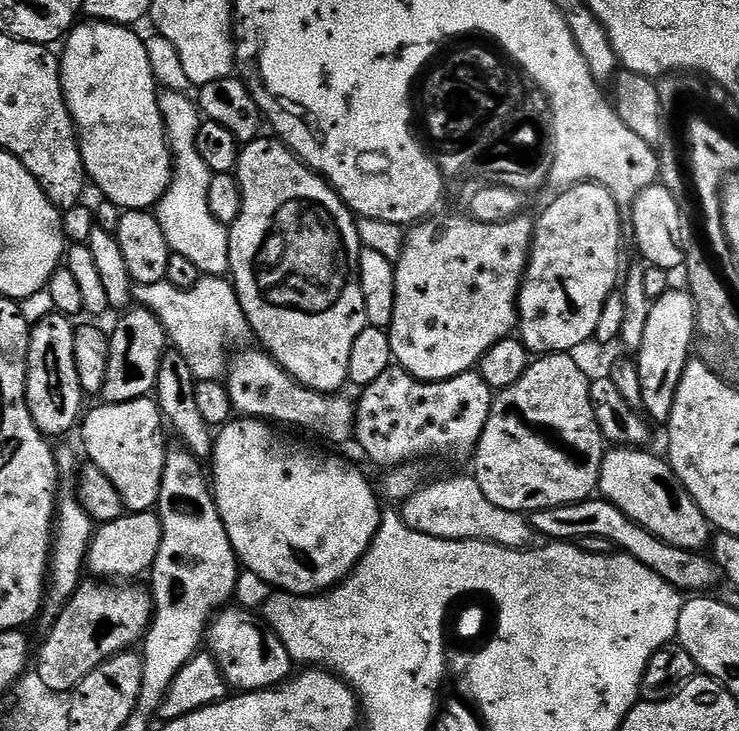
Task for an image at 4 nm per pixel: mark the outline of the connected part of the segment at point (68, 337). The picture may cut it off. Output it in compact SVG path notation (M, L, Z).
M51 314L33 323L28 337L28 409L36 429L45 437L60 436L77 427L81 419L80 383L74 366L74 334L76 328L67 316Z

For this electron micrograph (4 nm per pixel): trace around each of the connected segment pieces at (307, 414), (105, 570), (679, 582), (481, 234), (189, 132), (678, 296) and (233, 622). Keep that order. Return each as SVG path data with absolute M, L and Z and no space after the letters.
M263 350L244 351L237 351L231 357L226 373L230 402L241 417L263 420L273 426L285 424L288 428L301 428L332 444L344 444L353 439L356 431L356 404L353 401L348 401L344 394L325 394L304 388Z
M155 511L150 512L128 512L122 518L118 518L109 524L99 525L95 529L92 544L88 547L88 559L86 568L93 577L115 578L120 582L132 582L135 576L140 576L151 569L154 558L158 558L158 550L162 542L162 526L160 517Z
M589 498L577 504L538 510L531 513L530 523L534 533L541 537L548 536L544 538L552 542L579 542L582 538L606 538L613 549L619 550L623 555L633 556L638 562L642 562L642 566L650 566L650 570L654 570L658 578L670 582L670 586L680 589L684 594L707 593L715 589L721 583L719 580L722 580L720 567L711 555L703 551L687 552L678 546L662 542L657 536L650 534L650 530L638 526L626 514L622 514L618 506L603 498Z
M517 214L510 220L502 220L495 224L484 224L480 220L473 220L471 215L440 216L433 215L419 224L409 227L404 237L404 249L396 259L396 277L394 278L394 318L386 329L392 347L392 359L399 367L406 369L414 378L419 380L449 380L463 372L473 371L479 365L480 359L500 340L507 340L518 328L518 297L520 282L524 278L524 269L528 266L528 251L532 249L531 219L527 220L524 214Z
M184 92L159 93L160 113L168 135L168 145L174 157L172 184L156 204L154 215L171 251L182 254L206 276L227 277L230 272L229 229L210 214L210 178L214 173L198 155L198 130L202 123L200 110L195 99Z
M670 290L662 294L662 298L653 300L652 309L646 318L646 331L642 333L642 346L635 357L638 374L642 378L644 412L653 421L667 422L670 418L680 379L694 352L695 340L696 303L692 301L691 292Z
M228 606L221 609L209 623L206 633L207 651L211 652L217 666L220 668L220 672L224 676L224 680L227 681L231 689L241 693L269 691L279 687L294 672L294 661L290 658L289 651L282 644L282 640L274 635L271 628L264 624L257 615L254 617L240 608L232 607Z

